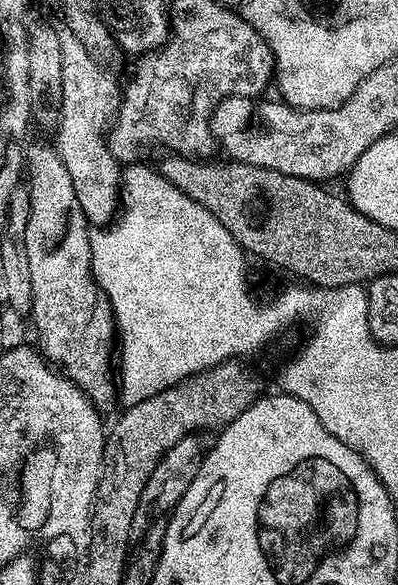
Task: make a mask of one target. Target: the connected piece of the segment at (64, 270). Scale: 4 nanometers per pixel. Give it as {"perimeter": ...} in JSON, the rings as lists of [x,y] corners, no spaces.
{"perimeter":[[[33,143],[29,147],[28,144],[23,151],[23,163],[27,168],[27,181],[29,177],[30,219],[27,221],[26,241],[33,298],[31,327],[34,332],[37,330],[41,354],[50,364],[59,365],[97,411],[104,413],[112,409],[113,403],[115,407],[115,375],[109,372],[109,354],[115,351],[115,320],[109,298],[93,279],[91,224],[75,197],[75,187],[57,155],[56,146]]]}

